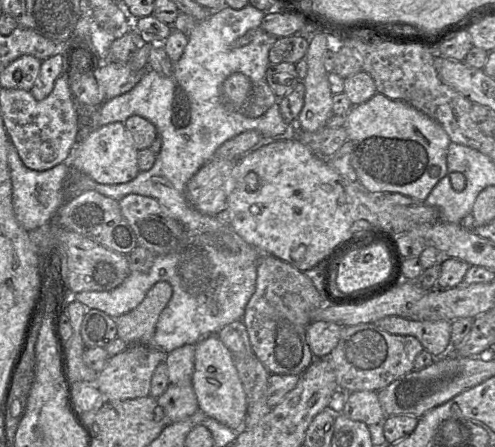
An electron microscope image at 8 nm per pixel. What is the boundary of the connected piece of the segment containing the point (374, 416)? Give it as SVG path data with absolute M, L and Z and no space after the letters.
M376 391L348 393L342 414L368 426L382 423L386 418Z

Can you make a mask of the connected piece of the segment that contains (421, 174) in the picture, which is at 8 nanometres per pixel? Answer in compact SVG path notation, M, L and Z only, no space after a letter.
M376 93L367 102L352 106L345 122L353 144L352 166L360 185L373 194L399 193L426 201L432 189L447 173L448 147L452 142L444 128L412 105Z

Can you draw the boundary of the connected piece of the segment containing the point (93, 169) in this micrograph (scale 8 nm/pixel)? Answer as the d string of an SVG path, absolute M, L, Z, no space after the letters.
M114 122L97 129L80 127L77 142L68 163L100 184L124 184L134 180L140 172L138 149L122 122Z

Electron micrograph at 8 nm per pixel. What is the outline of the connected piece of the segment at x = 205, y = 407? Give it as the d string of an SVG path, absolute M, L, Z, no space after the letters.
M217 335L206 336L195 345L192 386L199 410L231 429L241 430L243 428L247 413L246 394L232 353Z

